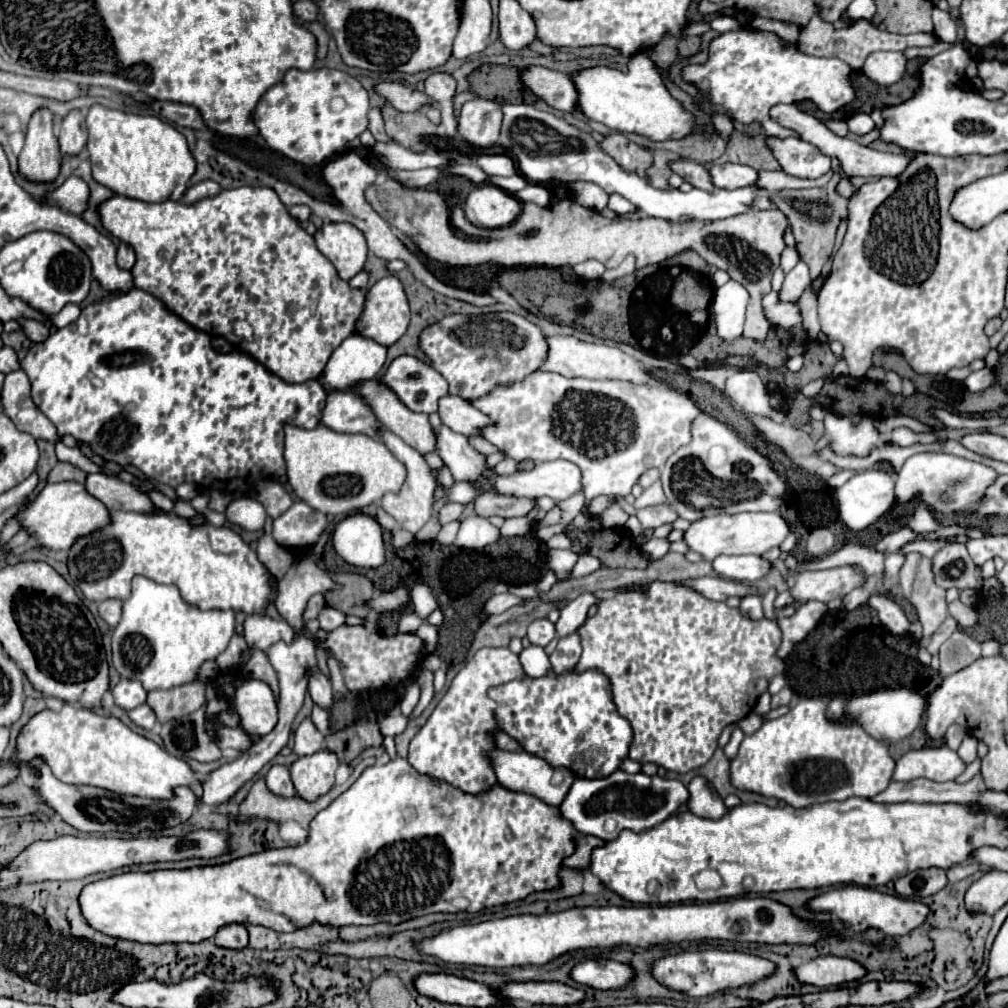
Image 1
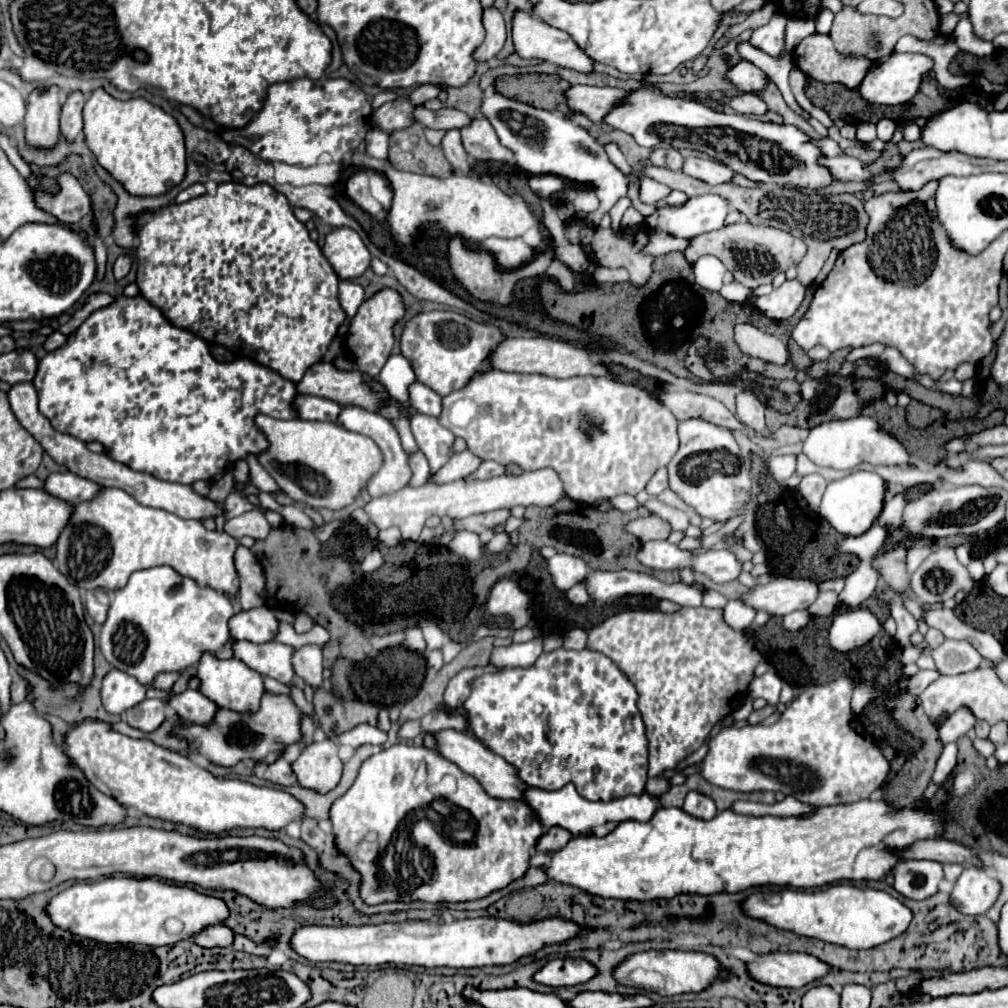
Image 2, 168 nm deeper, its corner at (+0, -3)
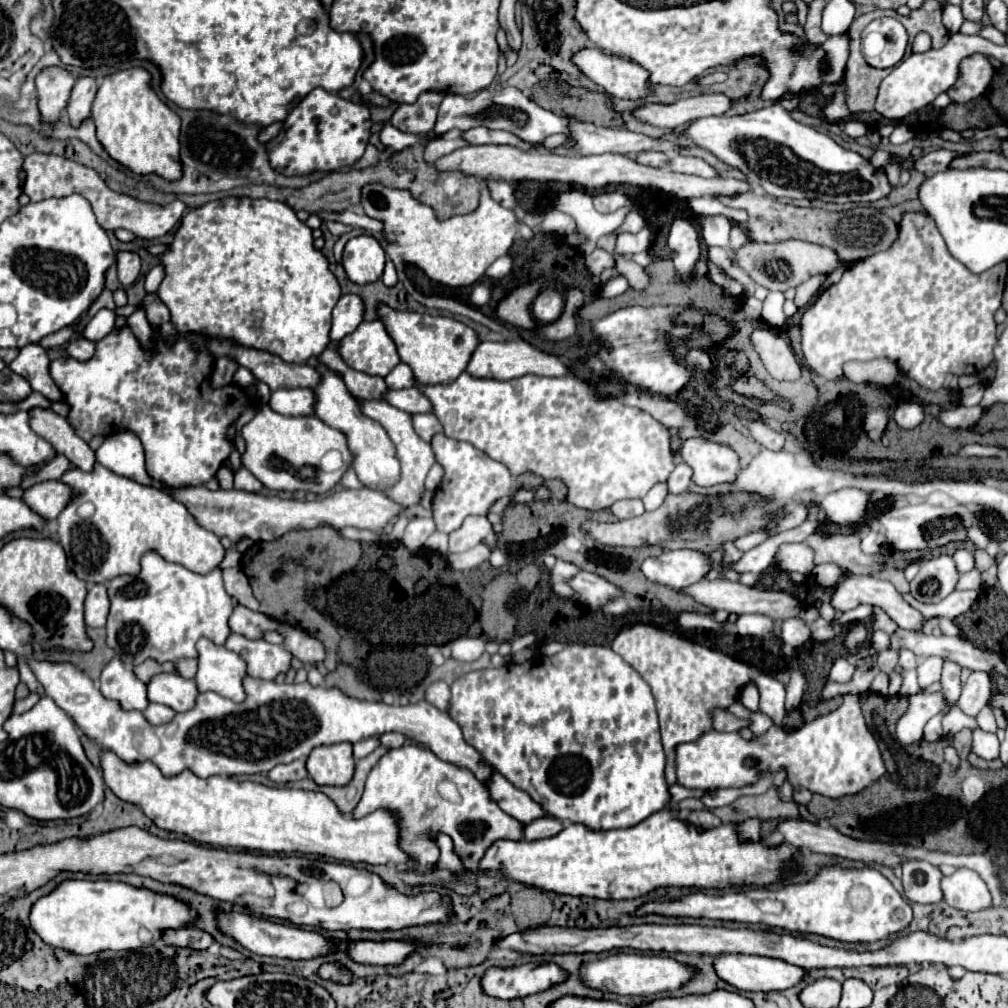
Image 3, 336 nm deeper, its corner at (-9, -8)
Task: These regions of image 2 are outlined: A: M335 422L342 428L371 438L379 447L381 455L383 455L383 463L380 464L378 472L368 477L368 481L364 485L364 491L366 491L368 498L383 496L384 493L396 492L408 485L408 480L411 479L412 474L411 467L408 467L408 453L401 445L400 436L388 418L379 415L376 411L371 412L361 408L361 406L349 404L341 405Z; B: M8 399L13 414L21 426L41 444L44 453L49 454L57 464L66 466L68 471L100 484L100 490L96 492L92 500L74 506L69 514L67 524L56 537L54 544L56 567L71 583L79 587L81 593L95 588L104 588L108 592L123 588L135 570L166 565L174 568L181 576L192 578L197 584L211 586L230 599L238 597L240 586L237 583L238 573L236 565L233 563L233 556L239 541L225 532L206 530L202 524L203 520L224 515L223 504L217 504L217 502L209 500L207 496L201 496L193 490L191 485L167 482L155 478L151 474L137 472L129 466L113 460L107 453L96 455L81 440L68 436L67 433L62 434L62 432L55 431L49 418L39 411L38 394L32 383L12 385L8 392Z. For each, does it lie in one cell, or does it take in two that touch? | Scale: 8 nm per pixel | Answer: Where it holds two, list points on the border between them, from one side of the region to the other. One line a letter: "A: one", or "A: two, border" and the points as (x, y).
A: one
B: two, border (100, 485), (121, 487), (140, 503), (161, 507), (180, 517), (194, 519), (201, 523)

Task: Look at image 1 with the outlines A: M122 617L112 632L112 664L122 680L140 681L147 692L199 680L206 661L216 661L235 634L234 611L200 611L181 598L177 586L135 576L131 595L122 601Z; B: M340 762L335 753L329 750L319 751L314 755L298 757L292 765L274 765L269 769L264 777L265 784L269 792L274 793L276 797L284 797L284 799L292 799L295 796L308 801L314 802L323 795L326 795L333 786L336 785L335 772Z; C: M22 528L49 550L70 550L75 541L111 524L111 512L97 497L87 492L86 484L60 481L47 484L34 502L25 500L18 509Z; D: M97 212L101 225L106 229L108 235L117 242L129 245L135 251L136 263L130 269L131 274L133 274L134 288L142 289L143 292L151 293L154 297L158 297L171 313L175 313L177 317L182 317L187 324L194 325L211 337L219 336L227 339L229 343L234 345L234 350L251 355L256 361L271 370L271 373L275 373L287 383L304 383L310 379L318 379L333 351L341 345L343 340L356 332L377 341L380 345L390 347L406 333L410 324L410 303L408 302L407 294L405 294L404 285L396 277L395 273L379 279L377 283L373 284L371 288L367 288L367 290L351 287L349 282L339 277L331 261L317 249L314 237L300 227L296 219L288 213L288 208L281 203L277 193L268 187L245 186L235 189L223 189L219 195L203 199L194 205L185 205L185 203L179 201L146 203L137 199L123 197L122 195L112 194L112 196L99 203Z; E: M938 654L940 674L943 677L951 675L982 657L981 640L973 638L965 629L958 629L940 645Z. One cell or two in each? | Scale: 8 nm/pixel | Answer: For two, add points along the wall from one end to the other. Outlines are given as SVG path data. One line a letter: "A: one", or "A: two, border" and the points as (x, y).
A: one
B: two, border (289, 767), (290, 781), (297, 795)
C: one
D: two, border (366, 290), (363, 310), (357, 321), (356, 331)
E: one

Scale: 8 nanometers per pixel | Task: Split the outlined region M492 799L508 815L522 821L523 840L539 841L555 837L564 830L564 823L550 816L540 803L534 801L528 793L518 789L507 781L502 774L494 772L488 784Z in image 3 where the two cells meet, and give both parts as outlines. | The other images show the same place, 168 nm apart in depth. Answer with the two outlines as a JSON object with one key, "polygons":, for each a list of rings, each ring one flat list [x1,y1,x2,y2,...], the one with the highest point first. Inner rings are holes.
{"polygons":[[[493,773,488,784,488,790,492,799,504,812,517,821,522,821,524,825,537,821,537,818,550,817,550,814,545,811,540,803,534,801,522,789,512,785,500,773]],[[555,817,537,818,537,821,529,822,522,827,523,840,539,841,540,839,555,837,564,830,564,823]]]}

